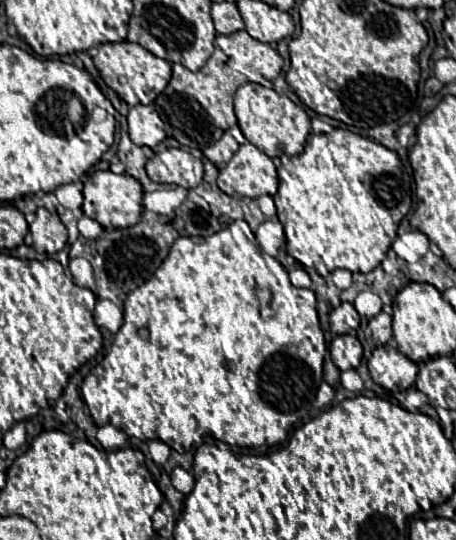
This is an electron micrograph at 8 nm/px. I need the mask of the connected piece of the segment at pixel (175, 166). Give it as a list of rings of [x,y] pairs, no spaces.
[[[172,147],[148,159],[146,173],[154,183],[168,183],[194,189],[204,177],[204,167],[202,161],[196,159],[192,153]]]

